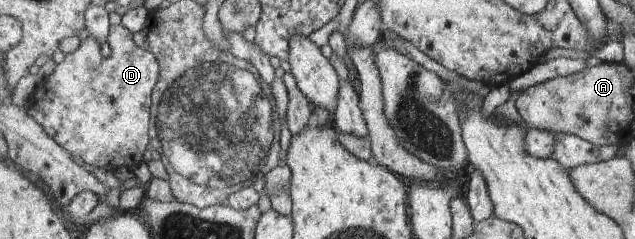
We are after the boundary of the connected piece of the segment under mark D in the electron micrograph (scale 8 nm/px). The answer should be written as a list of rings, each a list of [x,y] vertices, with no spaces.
[[[119,24],[110,29],[107,45],[87,37],[78,49],[66,55],[48,78],[37,83],[36,91],[30,98],[28,114],[31,118],[35,118],[47,135],[83,166],[115,172],[121,167],[131,171],[143,163],[143,154],[149,146],[152,95],[159,83],[160,66],[158,58],[148,47],[137,46],[134,36],[131,30]]]

